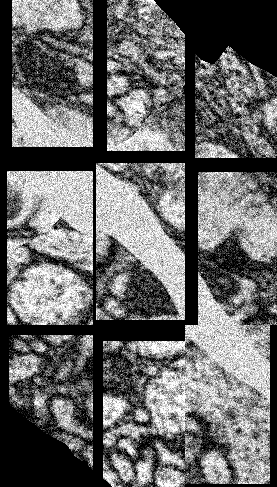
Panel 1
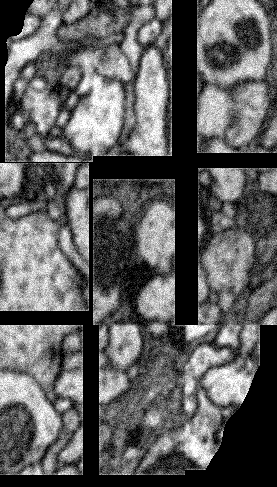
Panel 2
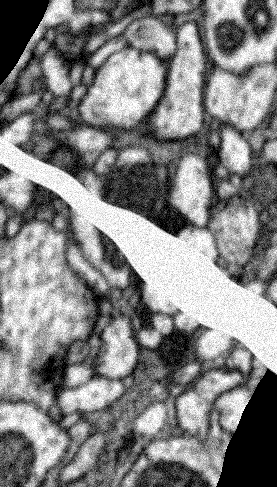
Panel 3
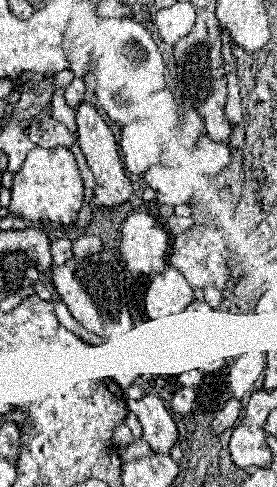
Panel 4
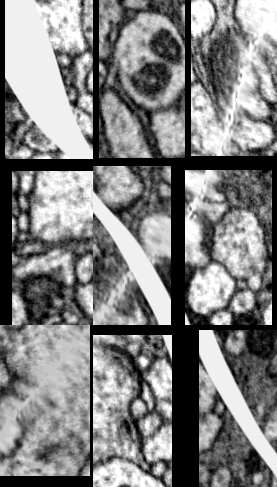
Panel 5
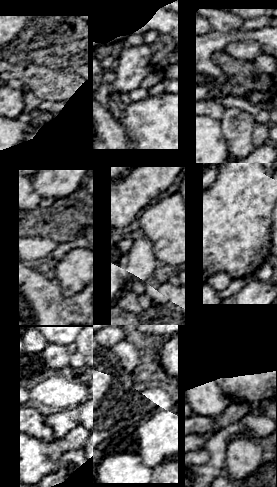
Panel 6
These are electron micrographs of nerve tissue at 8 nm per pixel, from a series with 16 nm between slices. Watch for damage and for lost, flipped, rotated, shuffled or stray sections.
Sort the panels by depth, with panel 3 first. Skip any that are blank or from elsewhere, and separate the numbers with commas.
3, 1, 6, 5, 2, 4

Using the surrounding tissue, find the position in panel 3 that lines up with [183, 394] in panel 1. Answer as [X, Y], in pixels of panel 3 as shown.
[37, 267]

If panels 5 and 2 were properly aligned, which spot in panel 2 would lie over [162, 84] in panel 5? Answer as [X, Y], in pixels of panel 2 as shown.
[227, 65]

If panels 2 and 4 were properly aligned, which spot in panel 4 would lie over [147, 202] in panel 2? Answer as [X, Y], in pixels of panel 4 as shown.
[122, 223]

